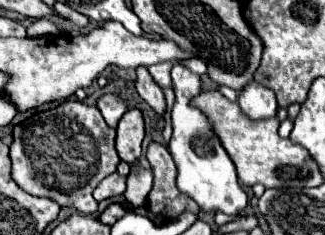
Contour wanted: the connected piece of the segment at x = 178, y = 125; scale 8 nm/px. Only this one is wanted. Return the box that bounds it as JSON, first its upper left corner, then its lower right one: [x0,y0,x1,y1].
[168,63,248,215]

